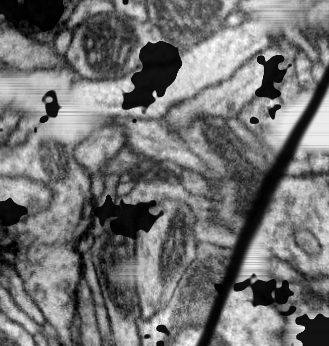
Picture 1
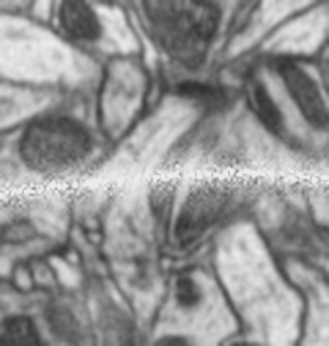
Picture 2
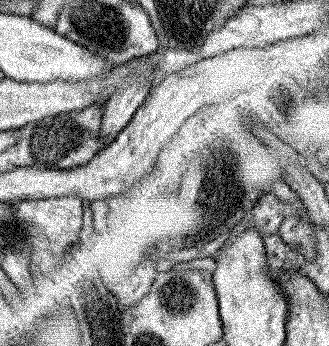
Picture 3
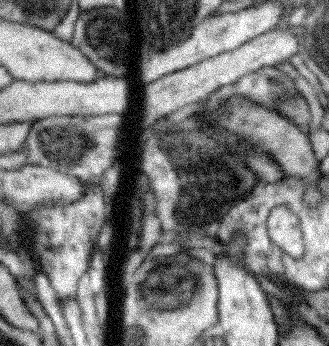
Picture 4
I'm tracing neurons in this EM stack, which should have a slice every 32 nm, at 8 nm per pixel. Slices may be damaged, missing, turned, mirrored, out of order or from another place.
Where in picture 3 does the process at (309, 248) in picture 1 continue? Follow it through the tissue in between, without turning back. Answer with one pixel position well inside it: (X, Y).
(294, 233)

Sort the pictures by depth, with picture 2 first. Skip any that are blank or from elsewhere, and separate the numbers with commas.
2, 3, 4, 1

